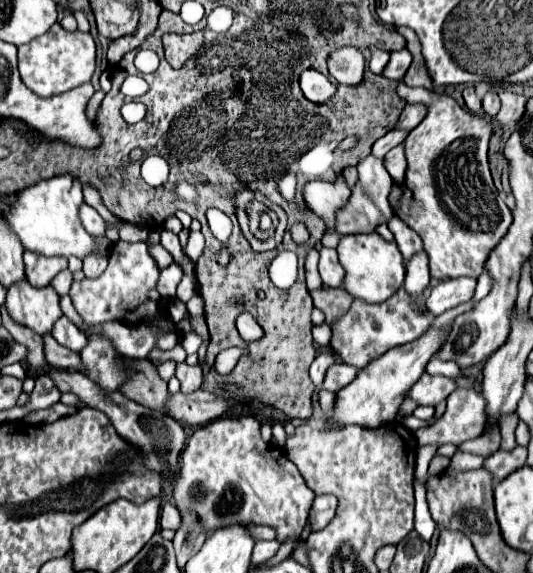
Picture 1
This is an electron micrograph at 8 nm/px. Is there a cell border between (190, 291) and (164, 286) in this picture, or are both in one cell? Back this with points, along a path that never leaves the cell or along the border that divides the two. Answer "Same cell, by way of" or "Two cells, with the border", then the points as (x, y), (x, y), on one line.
Two cells, with the border (176, 298), (176, 291), (179, 287), (179, 284), (181, 283), (183, 275)

